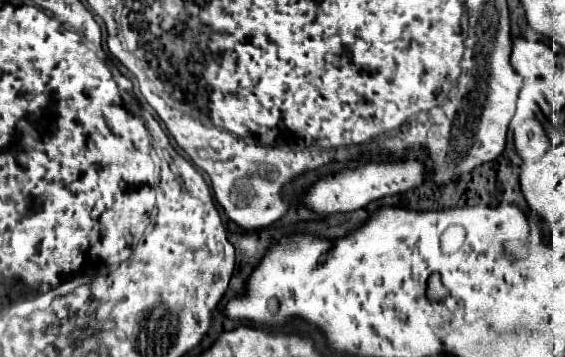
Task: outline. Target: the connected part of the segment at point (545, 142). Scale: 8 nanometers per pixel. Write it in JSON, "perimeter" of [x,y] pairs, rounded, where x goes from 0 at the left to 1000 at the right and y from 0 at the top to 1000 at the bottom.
{"perimeter":[[[947,333],[929,339],[912,361],[912,417],[926,451],[947,451],[972,417],[972,389],[961,350]]]}

